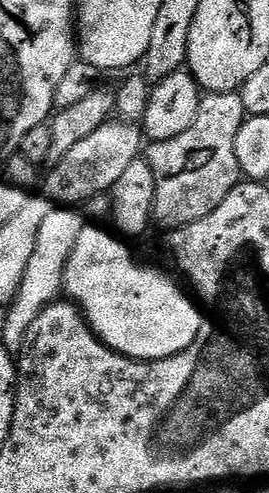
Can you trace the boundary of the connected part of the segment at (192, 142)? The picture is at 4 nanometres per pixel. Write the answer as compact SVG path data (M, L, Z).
M206 93L202 96L202 108L198 110L198 116L192 129L180 133L180 137L172 137L172 141L150 143L145 148L144 158L149 163L158 182L152 216L157 226L159 223L160 226L166 227L165 229L187 227L192 221L200 221L200 217L208 217L208 213L212 213L212 209L216 209L216 205L220 205L224 197L232 193L232 189L240 181L242 175L240 165L236 161L234 138L236 133L240 133L240 125L247 117L241 94Z

